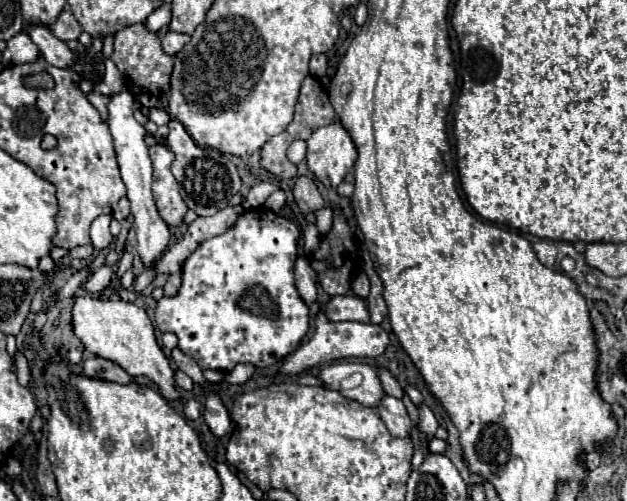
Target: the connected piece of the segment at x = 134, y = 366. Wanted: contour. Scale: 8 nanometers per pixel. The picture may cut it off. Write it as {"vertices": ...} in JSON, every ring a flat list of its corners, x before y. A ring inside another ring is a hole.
{"vertices":[[92,296,76,298,74,310,72,310,72,324,74,324,74,334,82,340,88,352,120,364,130,376,134,374,148,376,152,382,158,384,158,388,162,390,162,396,168,402,182,398,176,388,170,360,164,356,162,348,158,346,154,336,154,326,144,308,124,300,100,302,100,298,92,298]]}

